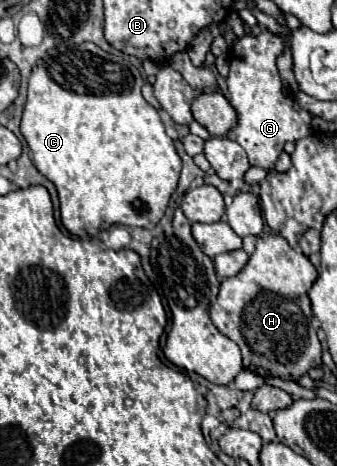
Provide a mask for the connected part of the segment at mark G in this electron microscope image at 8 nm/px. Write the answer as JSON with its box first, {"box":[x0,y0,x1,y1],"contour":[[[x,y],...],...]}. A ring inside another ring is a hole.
{"box":[227,33,311,171],"contour":[[[247,33],[233,47],[231,71],[227,77],[227,87],[231,93],[229,101],[239,115],[239,125],[233,127],[227,133],[227,137],[231,141],[237,141],[245,149],[249,165],[261,167],[265,171],[271,171],[275,167],[275,161],[287,141],[295,143],[311,133],[311,115],[295,111],[293,95],[281,83],[275,65],[277,55],[281,53],[283,53],[283,43],[279,37],[269,33],[253,37],[251,33]]]}

